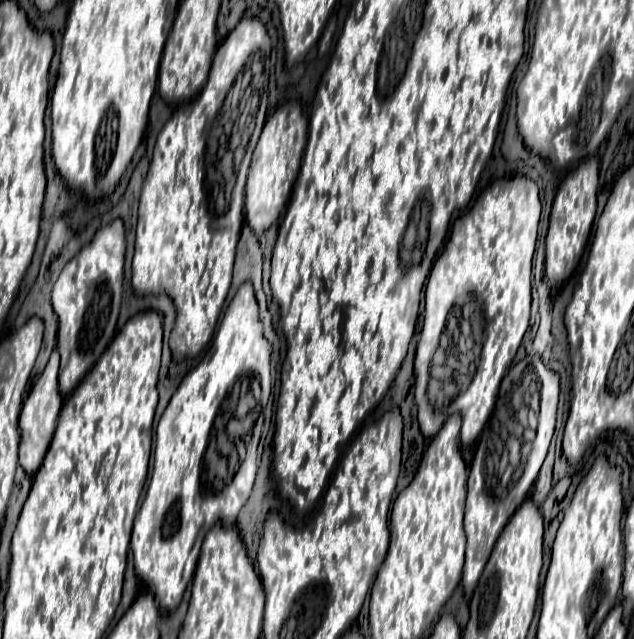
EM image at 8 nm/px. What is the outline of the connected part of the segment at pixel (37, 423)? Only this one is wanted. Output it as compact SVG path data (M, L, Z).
M55 349L51 353L51 359L49 359L43 375L39 377L39 381L29 391L29 395L27 395L25 403L23 403L21 417L19 417L19 427L21 427L19 465L25 469L25 473L29 477L33 477L39 471L39 467L41 467L41 463L45 459L45 453L47 453L47 449L51 445L51 439L53 439L53 433L55 433L55 427L57 427L59 411L63 407L63 397L57 391L57 371L59 371L59 351Z

